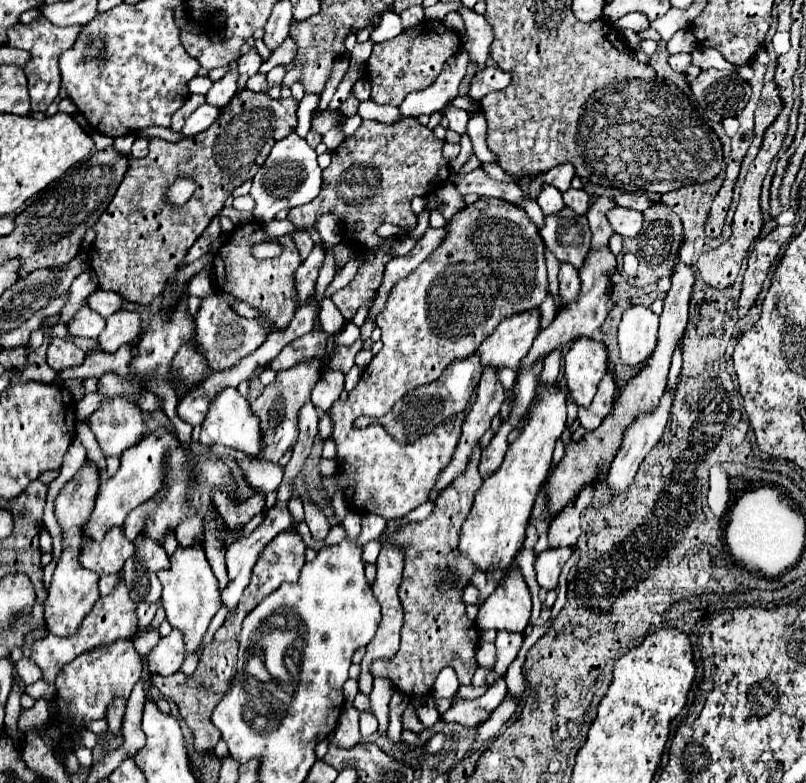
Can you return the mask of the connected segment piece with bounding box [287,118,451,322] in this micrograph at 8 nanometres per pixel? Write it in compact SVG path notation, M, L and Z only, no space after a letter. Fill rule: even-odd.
M403 118L393 126L375 120L363 120L355 134L345 138L339 148L333 150L333 160L329 168L323 170L321 194L313 202L289 210L287 220L295 226L315 226L317 216L333 212L343 218L343 236L349 246L359 246L361 252L381 246L375 250L373 258L361 266L355 282L331 298L347 322L355 316L359 306L363 306L377 292L385 264L391 260L387 252L395 236L387 240L379 238L375 234L377 226L391 222L395 226L403 226L407 232L413 230L417 218L411 212L411 200L415 196L427 196L435 192L437 182L441 186L449 178L449 164L445 162L441 150L443 142L415 118Z

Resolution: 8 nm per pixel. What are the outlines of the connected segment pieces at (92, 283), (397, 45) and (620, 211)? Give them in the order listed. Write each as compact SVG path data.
M83 272L79 274L71 288L69 288L69 300L65 302L65 306L59 312L59 322L61 324L69 324L69 320L79 312L79 308L85 304L87 296L93 294L97 290L97 278L93 272Z
M421 20L417 26L403 30L389 42L373 46L373 52L367 60L365 78L371 82L371 100L377 104L401 106L403 98L409 92L419 92L431 86L447 58L455 56L461 50L461 40L455 30L447 28L441 20Z
M617 208L609 212L609 224L613 226L613 230L617 234L621 234L623 238L633 238L639 234L639 230L643 228L643 214L637 210L629 210L629 208Z

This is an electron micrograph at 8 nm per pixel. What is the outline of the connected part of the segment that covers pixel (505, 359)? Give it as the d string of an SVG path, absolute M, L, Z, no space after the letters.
M539 308L505 318L505 322L501 322L501 326L497 326L497 330L479 346L483 366L519 370L521 360L533 344L533 338L537 338L541 330L539 320Z

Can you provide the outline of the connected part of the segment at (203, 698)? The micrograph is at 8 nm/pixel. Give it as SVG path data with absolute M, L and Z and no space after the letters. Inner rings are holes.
M213 640L205 646L203 656L201 656L199 666L193 676L175 672L173 676L153 676L151 678L151 682L161 690L161 694L165 694L165 698L171 698L177 704L181 718L187 722L187 726L195 734L195 748L201 752L213 750L221 738L219 730L211 722L211 714L213 714L213 708L217 706L217 702L221 702L221 698L225 696L225 692L231 686L231 680L235 674L235 662L237 662L237 640L227 640L227 642Z

